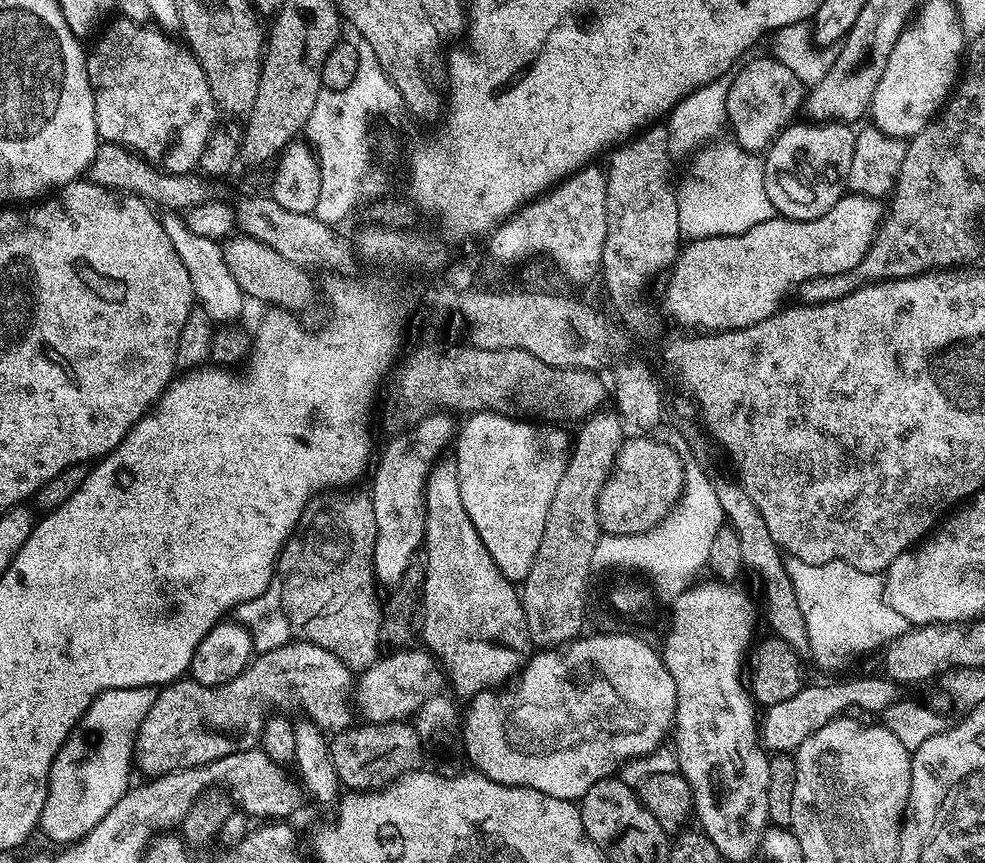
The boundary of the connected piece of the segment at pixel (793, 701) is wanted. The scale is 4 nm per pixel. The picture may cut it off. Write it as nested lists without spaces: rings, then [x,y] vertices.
[[[887,675],[856,676],[853,680],[836,680],[833,684],[809,683],[794,698],[786,698],[786,702],[767,705],[762,716],[762,743],[769,753],[792,754],[797,748],[814,734],[814,730],[822,730],[828,720],[843,717],[850,706],[861,707],[866,713],[887,713],[893,707],[892,695],[898,690],[897,685]]]

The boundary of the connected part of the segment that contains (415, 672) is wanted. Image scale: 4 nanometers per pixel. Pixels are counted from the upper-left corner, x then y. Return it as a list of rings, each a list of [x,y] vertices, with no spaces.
[[[408,646],[403,650],[389,651],[392,652],[389,656],[381,655],[370,667],[359,673],[354,684],[354,708],[361,721],[369,724],[407,721],[417,712],[430,694],[428,683],[432,680],[432,664],[434,668],[433,657],[417,648]]]

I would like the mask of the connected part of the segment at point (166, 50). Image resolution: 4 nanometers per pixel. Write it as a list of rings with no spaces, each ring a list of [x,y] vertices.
[[[123,18],[113,19],[99,36],[100,41],[90,48],[86,56],[97,137],[110,144],[131,148],[136,155],[143,156],[166,172],[193,171],[206,150],[212,129],[217,127],[218,109],[214,94],[210,94],[210,82],[206,82],[206,74],[192,49],[179,39],[171,40],[172,36],[167,31],[151,23],[136,24]]]

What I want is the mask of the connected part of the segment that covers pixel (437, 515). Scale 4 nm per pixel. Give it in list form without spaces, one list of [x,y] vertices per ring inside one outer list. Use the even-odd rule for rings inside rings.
[[[441,459],[433,468],[424,491],[424,505],[426,522],[422,545],[424,570],[422,640],[424,636],[425,644],[423,647],[435,657],[439,667],[440,664],[444,667],[444,672],[452,683],[451,691],[457,697],[471,698],[480,692],[496,690],[499,684],[506,683],[508,679],[511,681],[528,663],[530,641],[526,614],[520,605],[517,585],[507,580],[502,570],[498,570],[494,558],[490,558],[486,546],[482,546],[478,530],[474,530],[474,522],[470,522],[470,514],[466,514],[466,506],[462,506],[462,490],[458,490],[456,465],[451,459]]]

